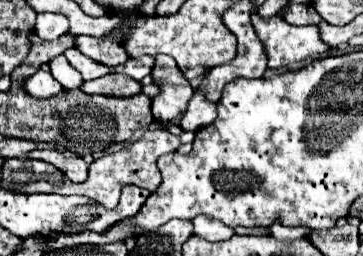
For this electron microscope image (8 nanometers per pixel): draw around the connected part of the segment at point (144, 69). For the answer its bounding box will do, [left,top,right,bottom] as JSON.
[114,56,154,80]

